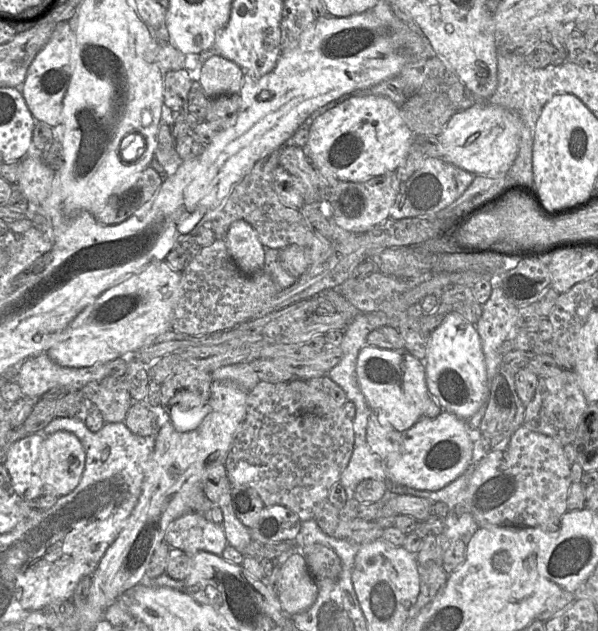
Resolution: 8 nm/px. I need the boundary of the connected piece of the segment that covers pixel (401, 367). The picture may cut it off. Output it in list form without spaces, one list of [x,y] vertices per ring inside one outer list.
[[[366,344],[357,358],[356,376],[370,409],[396,431],[403,433],[422,418],[430,396],[425,368],[419,359],[406,350],[381,349]]]

